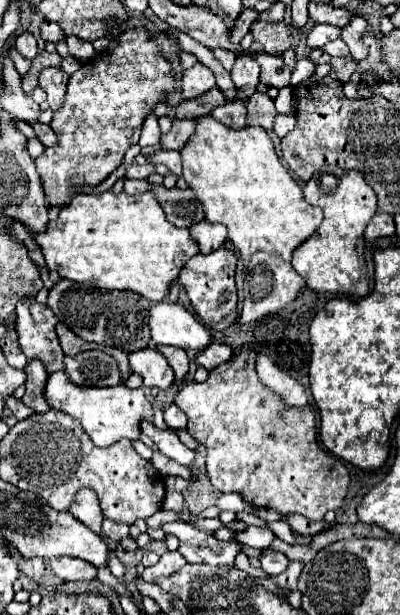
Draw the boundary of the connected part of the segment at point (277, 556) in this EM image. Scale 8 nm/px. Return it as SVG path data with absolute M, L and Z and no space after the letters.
M264 548L264 550L260 550L260 564L262 564L262 570L266 574L278 576L278 574L282 574L286 570L288 558L282 552L276 552L272 548Z

